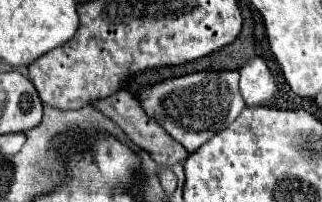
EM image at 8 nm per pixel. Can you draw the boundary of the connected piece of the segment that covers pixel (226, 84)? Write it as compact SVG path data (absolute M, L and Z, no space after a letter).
M196 72L180 78L170 78L160 84L148 86L138 96L142 108L150 118L154 118L170 136L182 144L188 152L194 152L214 134L230 126L238 114L246 108L238 90L238 72Z

